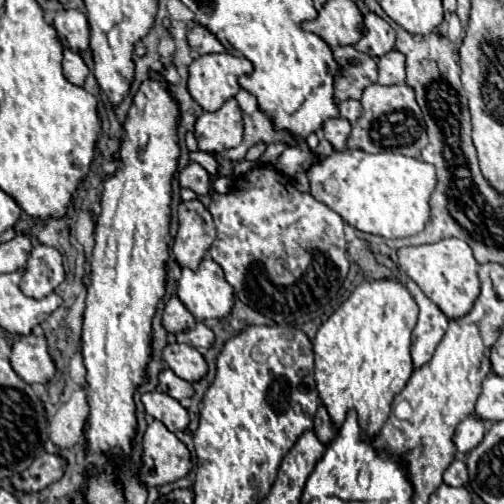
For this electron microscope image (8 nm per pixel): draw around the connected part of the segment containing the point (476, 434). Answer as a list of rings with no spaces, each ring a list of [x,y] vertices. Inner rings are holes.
[[[468,416],[466,420],[462,420],[462,422],[456,426],[456,432],[454,432],[456,452],[466,454],[466,452],[470,452],[472,448],[476,448],[476,446],[482,442],[484,432],[486,432],[484,422],[478,420],[476,416]]]

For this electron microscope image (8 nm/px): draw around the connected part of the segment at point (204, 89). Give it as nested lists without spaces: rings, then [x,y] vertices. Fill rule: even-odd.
[[[228,52],[206,54],[190,64],[188,90],[206,112],[214,112],[238,94],[238,76],[250,74],[252,70],[254,66],[246,58]]]

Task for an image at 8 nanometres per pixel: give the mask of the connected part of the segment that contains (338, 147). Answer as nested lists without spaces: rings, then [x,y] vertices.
[[[332,118],[324,122],[324,138],[332,144],[334,152],[344,152],[346,150],[346,140],[350,134],[350,122],[346,118]]]

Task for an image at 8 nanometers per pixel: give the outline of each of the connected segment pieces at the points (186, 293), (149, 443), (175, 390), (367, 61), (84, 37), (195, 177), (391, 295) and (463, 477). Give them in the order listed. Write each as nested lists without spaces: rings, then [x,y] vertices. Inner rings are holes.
[[[204,258],[200,262],[198,272],[192,272],[188,268],[182,270],[182,278],[178,280],[178,298],[182,300],[182,304],[186,304],[186,308],[190,308],[190,314],[198,320],[210,320],[210,318],[226,318],[234,306],[234,288],[230,288],[230,284],[226,284],[226,278],[222,276],[222,268],[218,268],[218,264],[210,258]]]
[[[152,420],[148,424],[142,446],[144,446],[144,454],[142,454],[140,480],[148,488],[184,478],[192,468],[192,460],[186,444],[180,442],[176,434],[172,434],[158,420]]]
[[[166,368],[166,370],[162,370],[160,372],[160,384],[158,384],[158,388],[162,390],[162,392],[166,392],[166,394],[170,394],[172,398],[176,398],[176,400],[182,400],[182,398],[190,398],[192,394],[194,394],[194,388],[192,388],[192,384],[190,382],[186,382],[186,380],[182,380],[182,378],[178,378],[170,368]]]
[[[354,46],[334,48],[334,58],[344,68],[334,78],[336,102],[350,98],[360,100],[364,88],[374,84],[378,78],[378,66],[374,58],[366,56],[364,52],[358,52]]]
[[[62,10],[54,16],[56,32],[70,44],[72,50],[84,52],[90,44],[88,20],[80,10]]]
[[[190,162],[178,176],[182,188],[194,190],[198,196],[208,196],[212,188],[212,178],[210,174],[196,162]]]
[[[390,278],[390,280],[376,280],[376,282],[370,280],[360,284],[352,292],[352,296],[318,328],[312,340],[314,362],[316,362],[314,378],[320,402],[328,410],[334,430],[342,426],[342,420],[346,420],[346,412],[350,410],[356,412],[358,424],[366,440],[372,440],[382,430],[382,424],[388,420],[392,412],[394,396],[406,386],[412,374],[410,346],[416,320],[418,320],[416,300],[396,278]]]
[[[454,460],[444,472],[444,484],[448,486],[464,486],[468,482],[468,470],[462,460]]]

